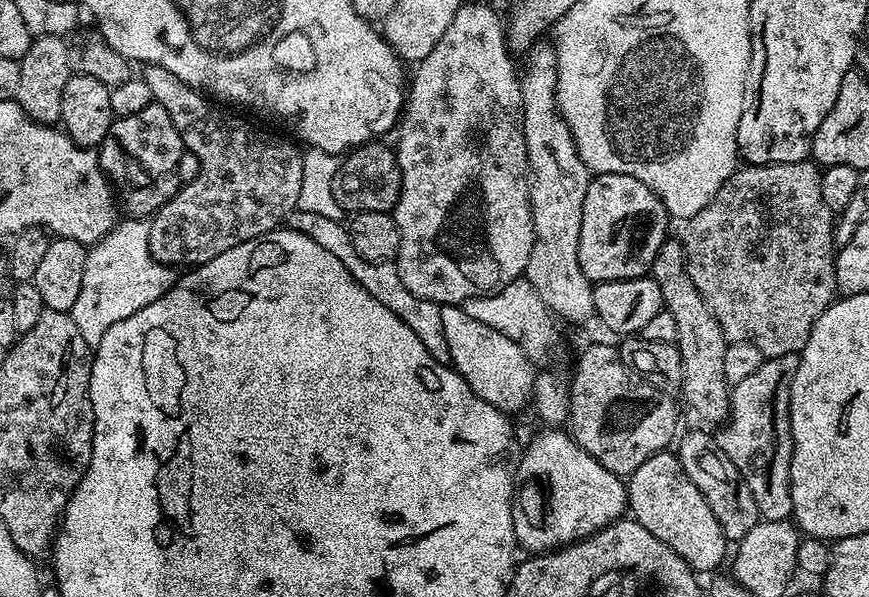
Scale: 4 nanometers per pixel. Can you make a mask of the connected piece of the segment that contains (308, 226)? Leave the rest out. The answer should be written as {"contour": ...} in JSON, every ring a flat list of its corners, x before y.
{"contour":[[297,210,288,215,286,224,287,227,306,234,306,238,314,238,314,242,318,242,318,246,330,250,330,254,334,254,334,258,338,258,338,262,342,262,342,266,346,266,346,270,350,270,350,274,354,274,356,281,366,290,370,290,370,294,374,294,374,298,378,298,378,302,382,302,382,306,394,310,394,314,398,314,398,318,402,318,402,322,406,322,406,326,410,326,410,330,414,330,414,334,418,334,418,338,422,338,422,346,426,346,426,350,430,350,430,354,435,360,443,364,449,363,446,330,442,326,442,314,440,313,441,305,410,294,410,290,406,290,406,286,402,286,402,278,398,274,395,263,372,263,366,258,360,257,354,248,354,242,351,241,349,229,340,220,325,218,322,214,310,214]]}

